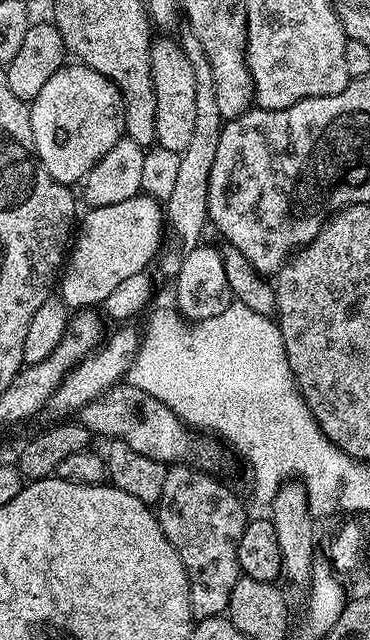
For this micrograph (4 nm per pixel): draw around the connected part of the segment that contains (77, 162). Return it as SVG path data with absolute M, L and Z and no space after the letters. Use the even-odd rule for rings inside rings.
M70 62L56 70L56 74L52 74L48 82L44 82L40 94L29 101L29 105L38 163L53 180L61 184L77 185L88 174L88 170L92 170L92 166L96 166L96 162L100 162L100 158L104 158L104 154L108 154L108 150L112 150L112 146L123 139L122 95L118 93L118 87L104 74L81 62Z

